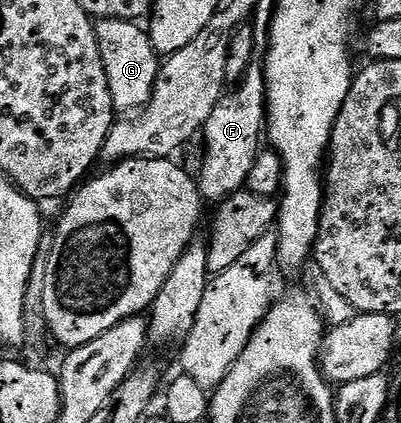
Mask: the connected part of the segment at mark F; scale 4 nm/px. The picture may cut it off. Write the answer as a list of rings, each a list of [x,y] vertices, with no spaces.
[[[255,58],[242,79],[231,88],[216,102],[204,127],[206,153],[202,156],[202,169],[196,172],[196,179],[206,202],[228,200],[231,194],[246,188],[246,179],[260,151],[258,143],[262,140],[262,123],[268,120],[266,66],[261,59]]]

